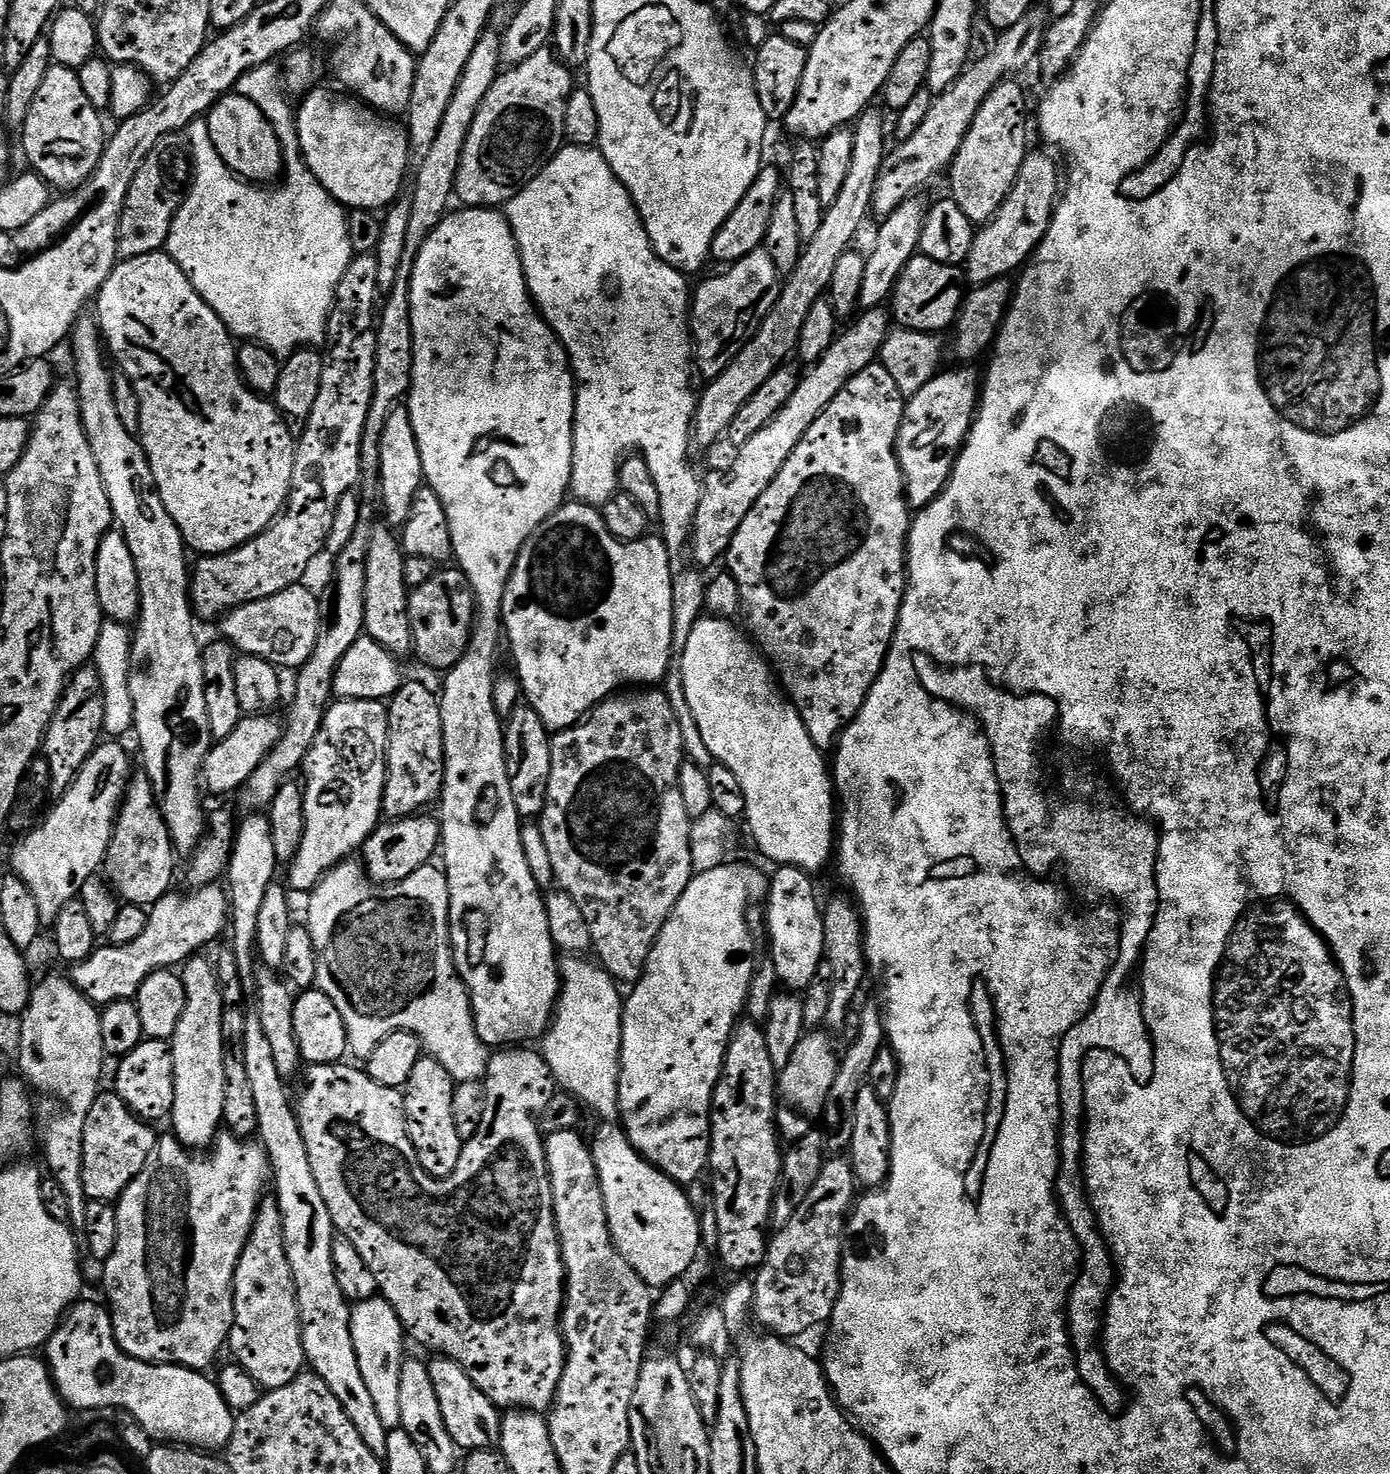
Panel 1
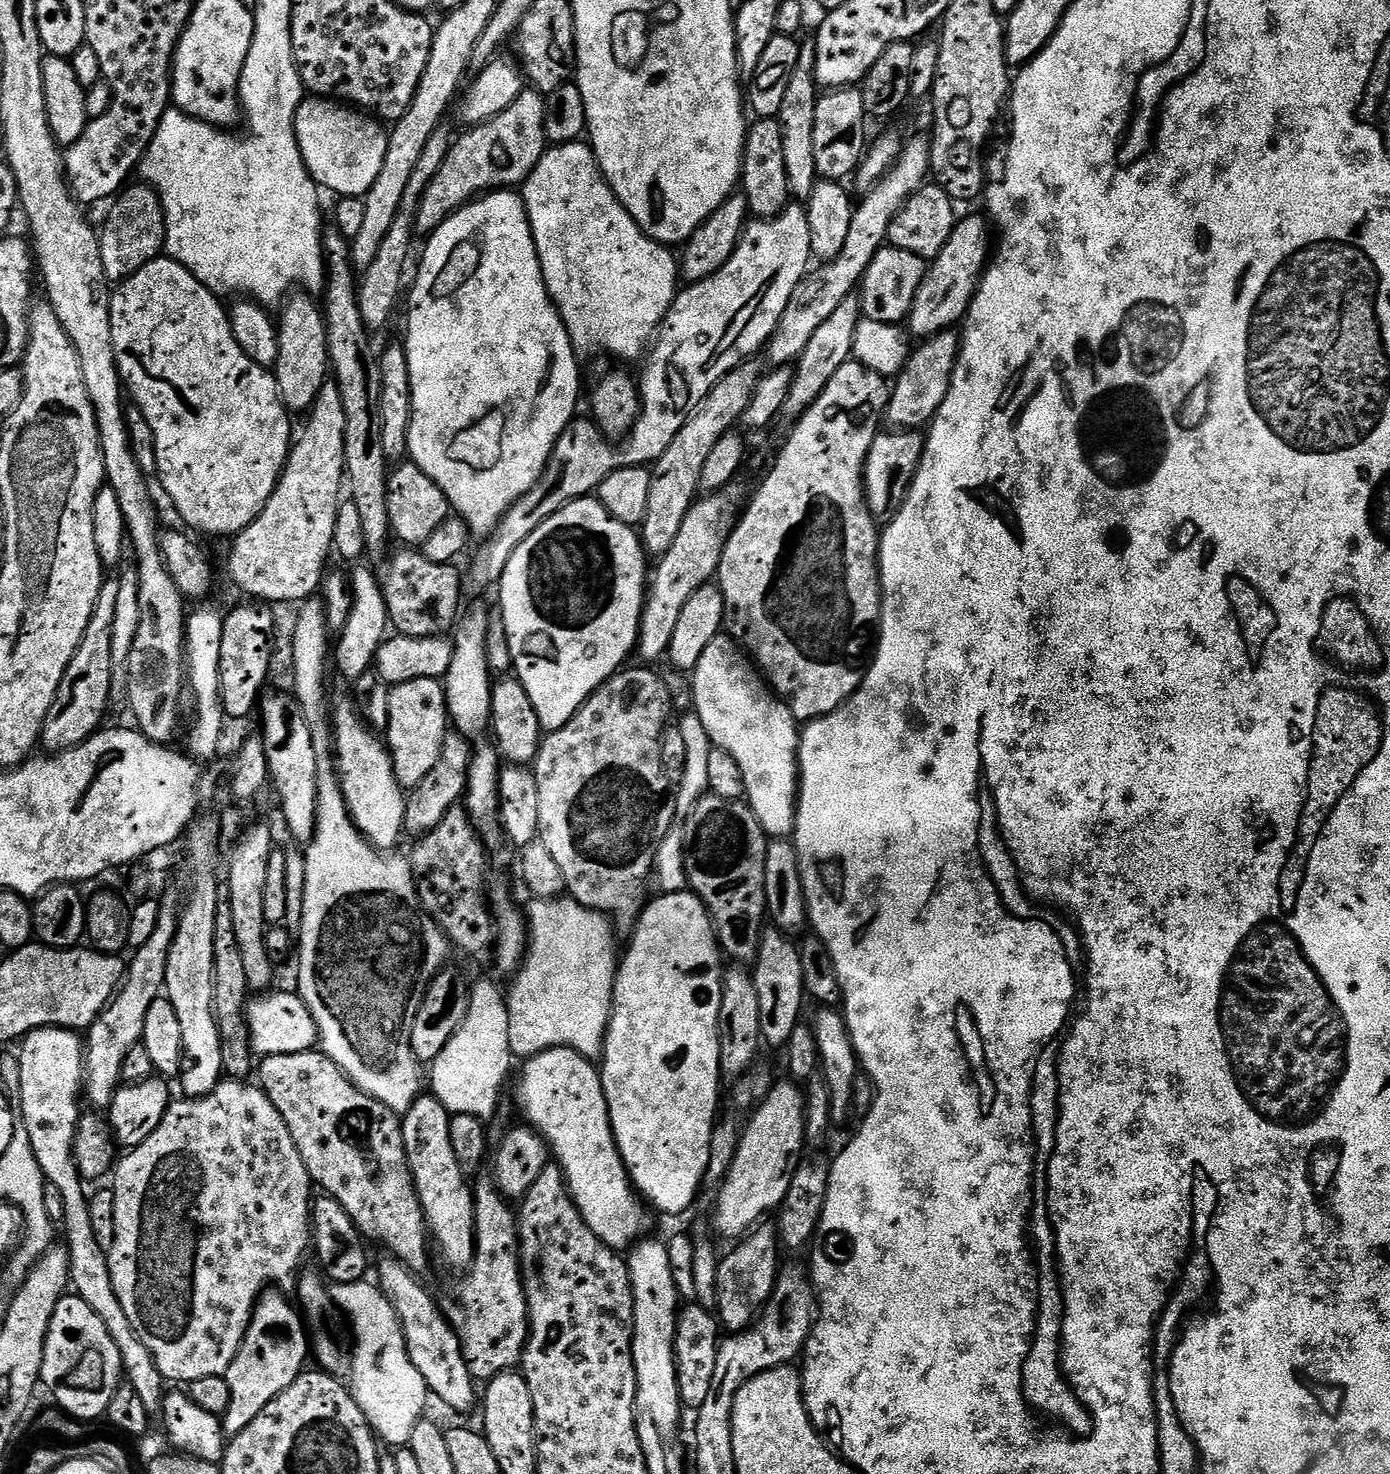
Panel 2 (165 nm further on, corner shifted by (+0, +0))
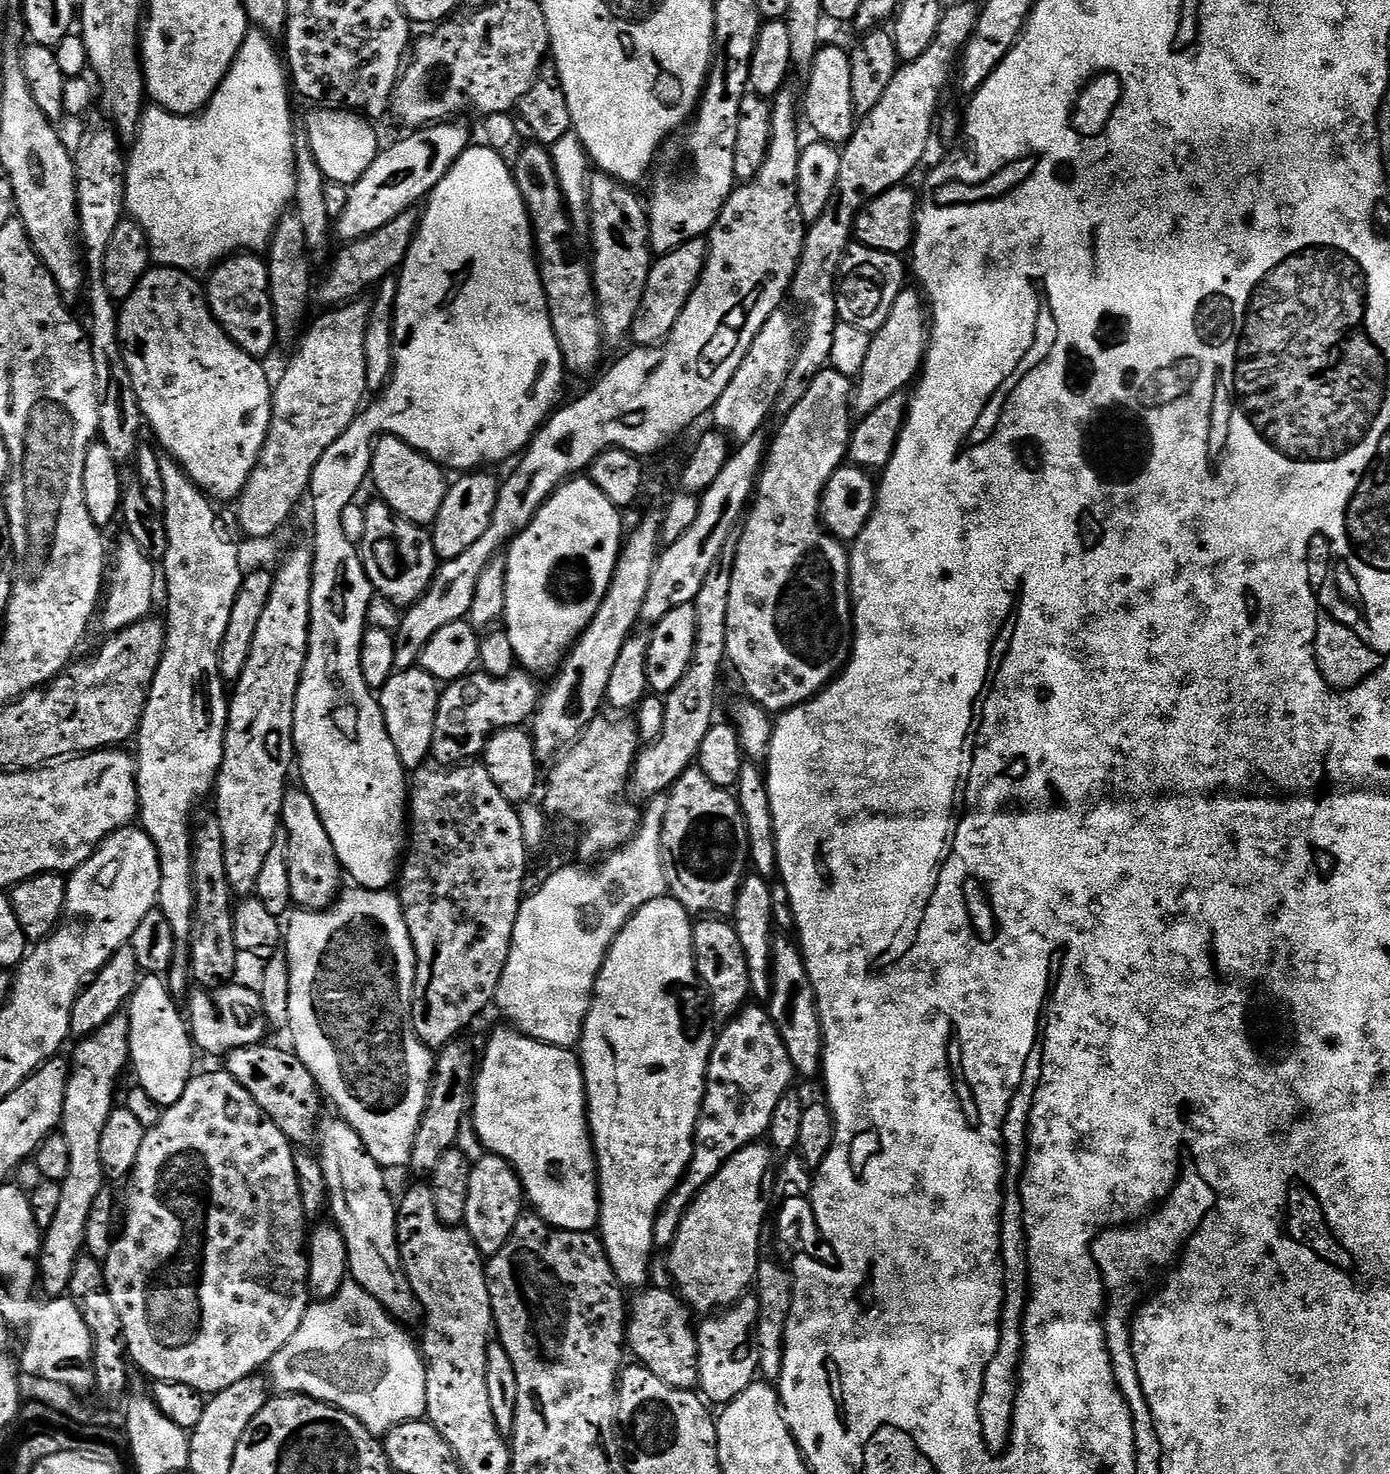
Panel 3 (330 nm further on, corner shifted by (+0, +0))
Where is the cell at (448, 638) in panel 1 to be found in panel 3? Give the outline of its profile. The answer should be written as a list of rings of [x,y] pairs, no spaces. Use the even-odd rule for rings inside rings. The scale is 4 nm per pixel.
[[[376,498],[373,501],[373,504],[369,503],[364,510],[366,514],[366,534],[358,545],[360,557],[364,563],[366,574],[372,583],[373,593],[377,597],[389,600],[397,608],[407,610],[427,594],[433,578],[436,577],[438,559],[432,545],[432,537],[421,525],[410,522],[392,512],[390,506],[386,506],[383,500]]]

